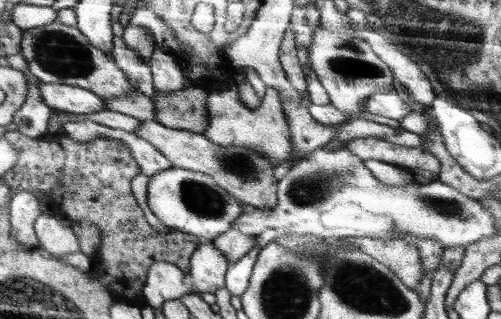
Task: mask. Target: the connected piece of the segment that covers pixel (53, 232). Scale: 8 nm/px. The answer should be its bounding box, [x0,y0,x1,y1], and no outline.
[34,215,83,256]

